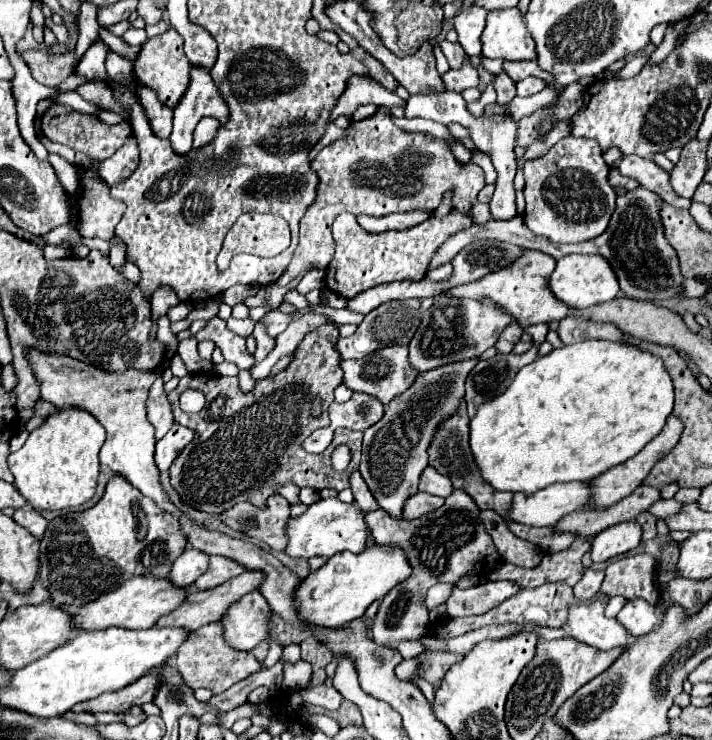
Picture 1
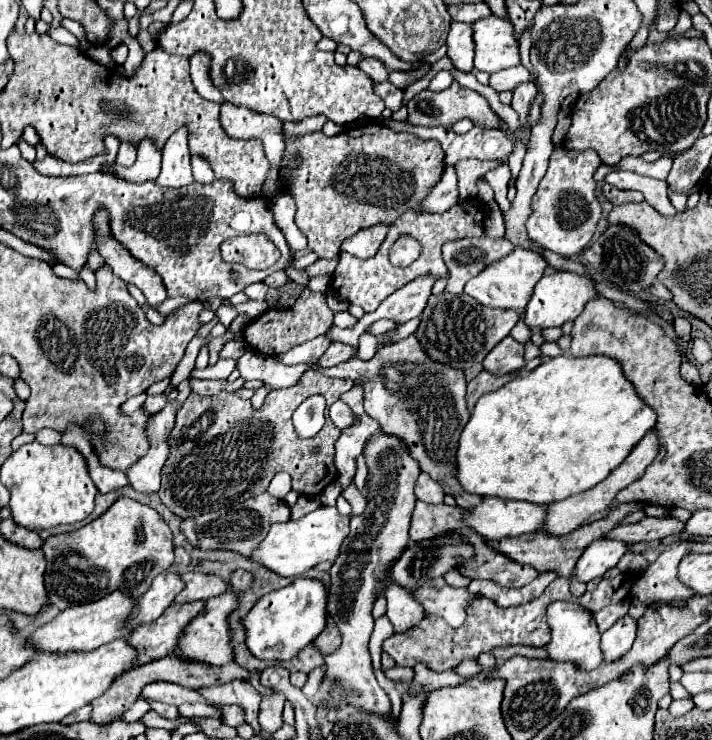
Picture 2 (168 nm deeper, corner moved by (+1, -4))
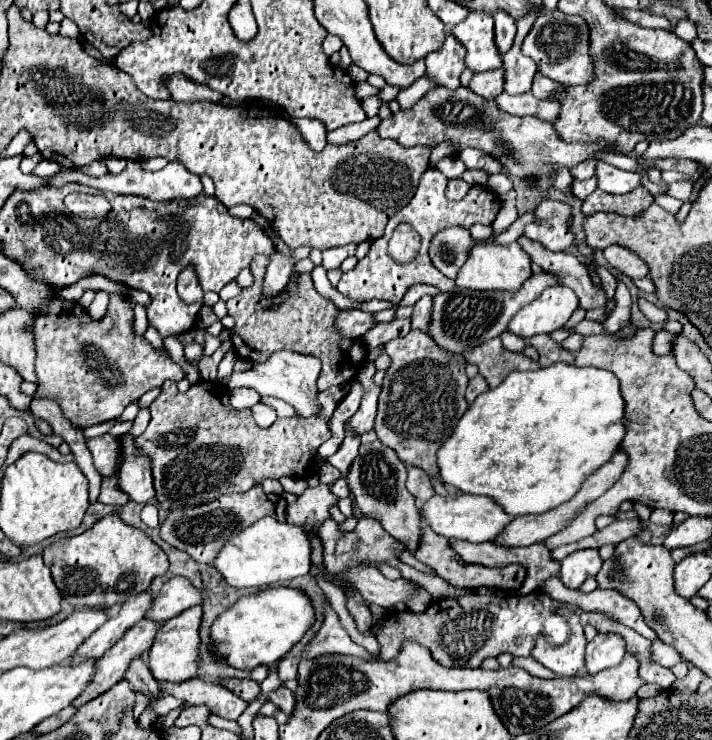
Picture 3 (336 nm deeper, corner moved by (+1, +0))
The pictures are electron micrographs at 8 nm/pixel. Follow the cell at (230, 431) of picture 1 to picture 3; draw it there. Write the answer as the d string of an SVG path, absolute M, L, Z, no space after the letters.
M164 382L162 392L150 404L150 424L142 436L134 440L138 454L148 456L152 464L152 478L156 488L156 500L166 510L186 508L206 504L216 500L222 494L244 492L256 484L262 484L266 478L280 478L280 476L296 476L308 478L314 472L314 464L310 464L310 452L316 450L322 442L330 438L328 430L328 416L336 410L336 404L346 396L344 386L332 386L318 394L318 404L322 406L322 416L314 418L286 418L276 420L274 426L262 430L256 426L250 410L234 410L224 404L226 392L218 392L216 388L208 388L210 382L196 382L190 386L188 392L180 394L176 382Z

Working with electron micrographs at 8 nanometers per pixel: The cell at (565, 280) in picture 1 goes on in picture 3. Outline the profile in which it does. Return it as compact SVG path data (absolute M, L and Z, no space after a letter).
M552 286L546 288L528 308L520 308L516 316L508 324L508 332L532 338L536 334L550 334L560 330L572 312L578 308L578 298L568 286Z

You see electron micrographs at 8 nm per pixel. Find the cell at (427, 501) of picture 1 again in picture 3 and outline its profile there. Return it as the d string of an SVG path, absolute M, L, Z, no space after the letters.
M424 528L422 534L422 542L420 548L414 554L422 564L430 566L436 576L440 576L442 580L446 580L448 584L456 586L456 588L466 588L466 590L476 590L476 588L494 588L494 590L518 590L526 578L526 568L520 564L510 564L504 568L484 568L484 566L476 566L476 564L464 564L460 560L460 556L456 556L456 552L452 552L452 548L448 546L448 538L434 534L430 528Z

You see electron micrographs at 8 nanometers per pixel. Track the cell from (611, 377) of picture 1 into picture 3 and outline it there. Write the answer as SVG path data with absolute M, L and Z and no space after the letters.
M554 364L554 366L548 366L548 368L540 368L536 372L518 372L516 370L498 388L480 394L472 402L472 406L466 410L466 414L460 418L460 422L456 424L452 436L440 446L440 450L436 452L438 468L440 468L440 480L446 486L452 486L452 488L456 488L456 490L460 490L464 494L478 494L478 496L492 498L512 518L524 516L524 514L544 514L544 512L560 506L562 502L570 500L580 490L586 476L590 476L596 468L600 468L606 460L612 458L612 454L616 452L616 448L620 446L620 442L622 442L622 438L626 434L622 418L624 418L624 400L622 400L622 394L620 394L620 384L618 384L616 376L612 372L608 372L608 370L578 368L578 366L570 366L570 364Z

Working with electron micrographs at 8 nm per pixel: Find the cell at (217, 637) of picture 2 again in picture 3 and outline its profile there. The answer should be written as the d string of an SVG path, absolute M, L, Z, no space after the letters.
M194 606L182 612L180 616L164 622L160 632L156 632L156 640L148 650L148 668L158 682L182 682L194 676L196 660L198 660L198 628L200 628L202 608Z

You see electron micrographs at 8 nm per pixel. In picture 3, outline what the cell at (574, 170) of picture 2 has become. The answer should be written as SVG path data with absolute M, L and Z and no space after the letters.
M544 200L536 208L538 222L528 224L524 236L540 242L544 248L552 252L562 252L570 244L574 244L574 234L568 228L568 216L572 214L572 206L566 202Z

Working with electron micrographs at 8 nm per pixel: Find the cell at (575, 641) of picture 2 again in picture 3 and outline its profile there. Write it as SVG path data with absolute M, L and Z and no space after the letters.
M576 612L568 614L568 624L570 624L570 638L566 644L552 646L546 642L544 636L538 636L530 656L538 660L542 666L546 666L548 670L552 670L554 674L572 678L572 676L582 676L586 672L584 670L586 638Z

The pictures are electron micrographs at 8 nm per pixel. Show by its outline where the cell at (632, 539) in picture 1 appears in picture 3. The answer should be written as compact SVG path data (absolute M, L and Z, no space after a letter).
M578 550L562 560L558 578L568 588L580 588L582 582L590 576L596 576L600 568L602 560L598 556L598 550Z

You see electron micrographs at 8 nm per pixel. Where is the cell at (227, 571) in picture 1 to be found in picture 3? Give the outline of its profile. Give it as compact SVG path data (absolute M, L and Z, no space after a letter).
M176 576L162 586L158 596L152 600L152 608L148 610L148 620L168 622L170 618L178 616L180 612L196 606L202 602L202 592L194 588L186 578Z

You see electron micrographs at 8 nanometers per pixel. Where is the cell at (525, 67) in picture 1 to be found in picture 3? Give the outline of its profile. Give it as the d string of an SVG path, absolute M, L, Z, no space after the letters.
M496 68L496 70L474 74L474 78L468 84L468 90L472 90L474 94L486 100L494 100L504 90L504 70Z

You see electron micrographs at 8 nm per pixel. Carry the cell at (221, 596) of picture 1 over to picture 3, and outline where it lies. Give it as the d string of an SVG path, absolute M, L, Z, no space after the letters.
M140 620L138 624L134 624L104 656L100 656L100 664L96 666L96 676L92 676L88 688L84 688L84 692L72 702L72 706L80 708L82 704L94 700L96 696L104 694L108 688L118 684L128 664L136 656L148 654L148 648L152 646L152 640L158 632L158 626L160 624L152 620Z

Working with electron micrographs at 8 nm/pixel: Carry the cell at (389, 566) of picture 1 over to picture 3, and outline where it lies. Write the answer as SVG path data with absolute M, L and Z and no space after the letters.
M274 586L258 594L242 596L232 608L224 610L210 628L210 642L214 654L226 664L240 670L254 670L256 666L268 666L282 656L304 636L314 622L314 608L304 592Z

